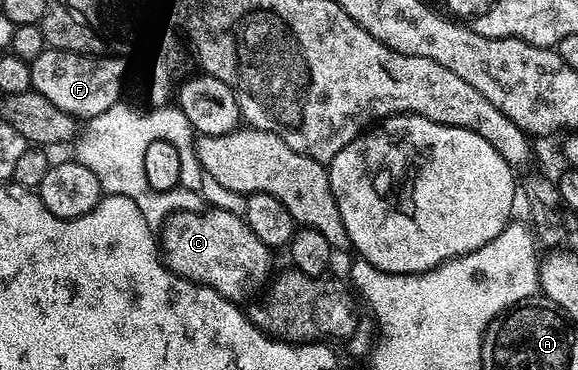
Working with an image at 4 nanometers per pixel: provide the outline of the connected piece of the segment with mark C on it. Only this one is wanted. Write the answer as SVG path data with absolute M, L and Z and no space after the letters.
M205 209L200 213L181 212L166 222L166 229L165 243L163 239L163 262L176 275L181 275L193 283L202 283L205 287L211 287L220 295L234 301L251 298L261 286L260 291L270 282L269 270L273 267L273 255L268 247L270 244L250 227L241 215L216 209Z

